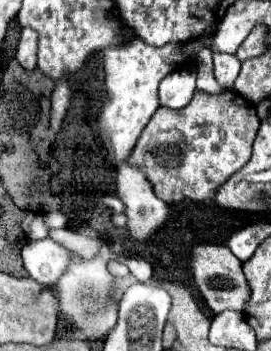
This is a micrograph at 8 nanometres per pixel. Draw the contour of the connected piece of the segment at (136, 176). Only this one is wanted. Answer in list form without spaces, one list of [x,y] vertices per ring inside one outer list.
[[[127,160],[117,168],[117,196],[127,206],[127,228],[135,240],[147,242],[161,226],[167,224],[167,202],[153,194],[153,186],[147,176]]]

